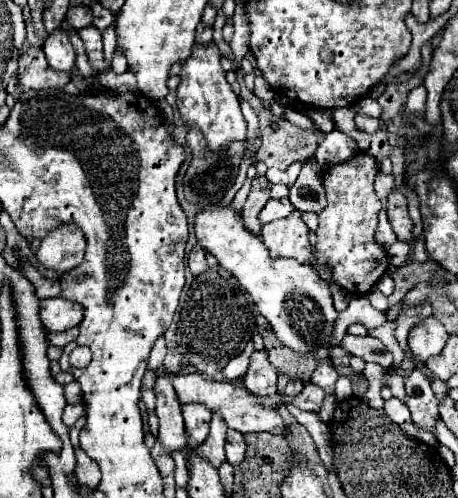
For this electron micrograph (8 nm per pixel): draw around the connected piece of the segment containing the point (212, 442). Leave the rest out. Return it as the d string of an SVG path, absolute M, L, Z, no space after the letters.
M213 416L207 440L197 448L193 448L193 452L205 458L213 468L219 468L225 462L225 450L223 450L225 432L227 432L227 424L221 420L221 416Z

